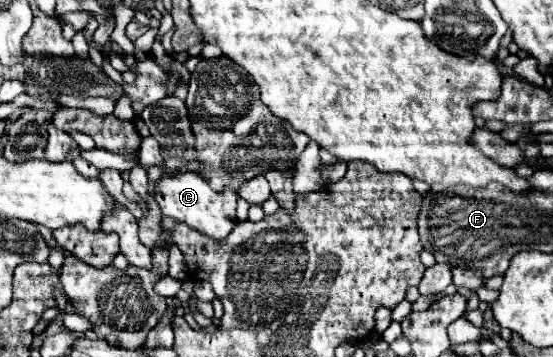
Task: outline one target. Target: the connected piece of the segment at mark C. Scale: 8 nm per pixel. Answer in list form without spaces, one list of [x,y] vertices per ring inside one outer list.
[[[181,171],[171,177],[161,177],[157,181],[153,197],[155,197],[157,205],[161,207],[163,217],[173,217],[177,221],[183,221],[189,227],[199,229],[201,233],[205,233],[213,239],[225,239],[231,233],[233,225],[237,223],[237,219],[235,219],[237,193],[233,189],[225,189],[225,191],[211,189],[209,181],[203,179],[195,171]]]

